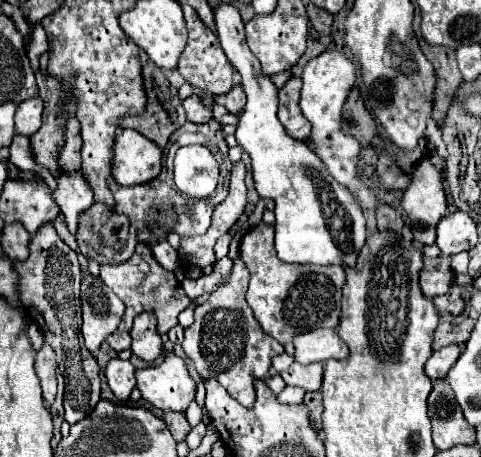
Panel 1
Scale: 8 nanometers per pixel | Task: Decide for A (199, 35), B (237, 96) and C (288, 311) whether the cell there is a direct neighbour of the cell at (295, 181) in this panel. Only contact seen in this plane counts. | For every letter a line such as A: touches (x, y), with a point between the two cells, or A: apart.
A: touches (225, 56)
B: touches (245, 97)
C: touches (298, 263)

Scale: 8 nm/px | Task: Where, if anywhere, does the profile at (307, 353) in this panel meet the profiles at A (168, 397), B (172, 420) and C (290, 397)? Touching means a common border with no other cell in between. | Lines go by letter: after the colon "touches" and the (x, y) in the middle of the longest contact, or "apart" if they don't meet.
A: apart
B: apart
C: apart

